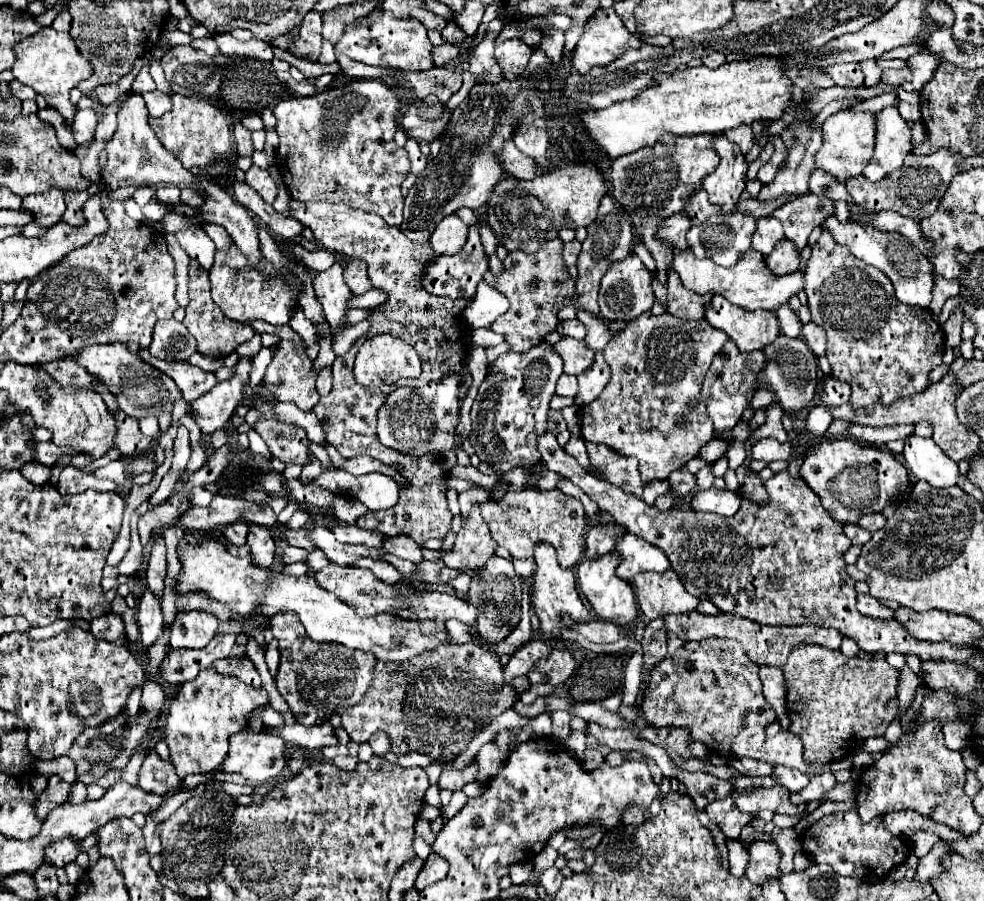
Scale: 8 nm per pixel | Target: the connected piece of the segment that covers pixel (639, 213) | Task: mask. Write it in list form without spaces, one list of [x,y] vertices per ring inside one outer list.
[[[711,134],[711,136],[683,136],[683,138],[663,136],[655,146],[637,150],[635,154],[627,154],[623,158],[617,158],[611,166],[611,188],[613,188],[611,194],[625,208],[625,212],[633,218],[633,226],[635,226],[637,236],[641,238],[641,242],[645,244],[645,248],[651,252],[651,256],[657,262],[655,276],[663,284],[667,284],[667,268],[671,264],[671,250],[673,248],[663,244],[663,242],[657,242],[655,232],[659,230],[659,224],[663,222],[663,218],[667,218],[675,212],[681,212],[687,196],[693,194],[695,188],[699,188],[701,178],[705,178],[719,164],[719,156],[715,154],[715,148],[711,148],[711,138],[715,138],[715,134]]]

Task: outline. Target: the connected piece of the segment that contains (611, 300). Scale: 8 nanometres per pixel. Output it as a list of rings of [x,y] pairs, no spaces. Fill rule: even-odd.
[[[629,254],[625,260],[615,262],[609,266],[607,274],[601,278],[601,290],[599,290],[599,306],[601,316],[609,320],[633,320],[639,314],[651,310],[653,306],[653,292],[651,292],[651,272],[645,268],[645,264],[639,260],[637,254]]]

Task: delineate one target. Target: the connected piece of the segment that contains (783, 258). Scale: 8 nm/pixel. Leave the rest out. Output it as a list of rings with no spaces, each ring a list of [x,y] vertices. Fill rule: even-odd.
[[[787,238],[781,240],[781,242],[777,242],[775,250],[769,256],[765,256],[765,262],[767,262],[769,270],[775,272],[777,276],[797,272],[799,266],[801,266],[801,258],[797,254],[797,248]]]

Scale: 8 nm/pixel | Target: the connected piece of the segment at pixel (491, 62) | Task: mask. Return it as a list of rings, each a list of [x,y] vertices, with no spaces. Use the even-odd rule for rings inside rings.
[[[497,19],[488,23],[487,33],[483,36],[483,42],[477,44],[477,48],[471,54],[469,70],[475,76],[483,76],[483,82],[495,84],[503,78],[501,66],[495,62],[494,42],[503,29],[503,23]]]

